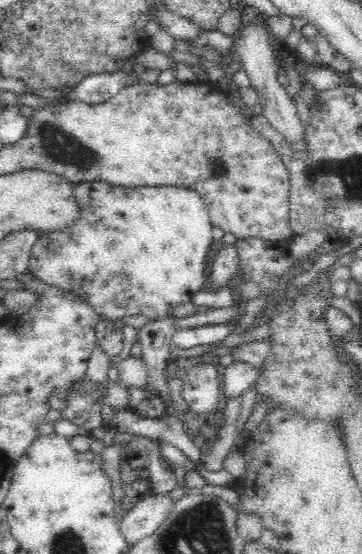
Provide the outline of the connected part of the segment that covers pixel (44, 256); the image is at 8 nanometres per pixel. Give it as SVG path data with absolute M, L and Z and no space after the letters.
M103 181L77 182L73 183L74 195L80 206L81 216L79 220L69 228L63 230L54 230L52 233L39 233L32 249L29 261L29 272L33 277L47 285L54 285L62 289L64 293L72 293L88 303L98 313L99 318L104 318L110 325L110 321L127 319L132 315L142 315L149 320L165 319L171 316L171 310L174 304L182 305L192 300L193 295L202 291L207 283L204 275L204 264L210 245L213 243L212 222L203 199L197 191L191 187L174 187L174 185L156 185L156 187L138 186L124 187L112 185Z

